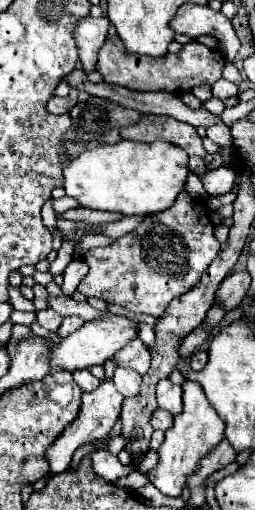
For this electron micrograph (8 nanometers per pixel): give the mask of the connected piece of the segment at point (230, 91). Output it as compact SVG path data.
M219 78L219 80L211 86L211 90L213 90L213 96L217 96L219 100L225 100L225 98L229 98L229 96L237 96L237 94L239 94L237 84L233 84L233 82L225 80L225 78Z

